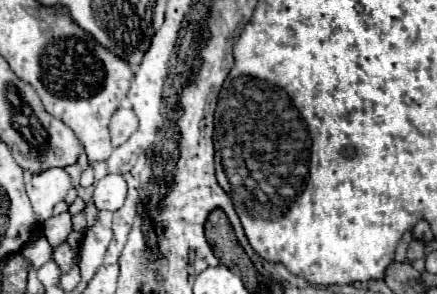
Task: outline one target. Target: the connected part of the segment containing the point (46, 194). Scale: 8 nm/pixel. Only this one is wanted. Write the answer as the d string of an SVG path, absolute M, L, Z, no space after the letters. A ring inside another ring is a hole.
M47 169L39 175L33 175L27 183L27 195L31 199L37 223L43 223L45 219L51 217L51 211L55 203L65 199L71 181L65 169Z

